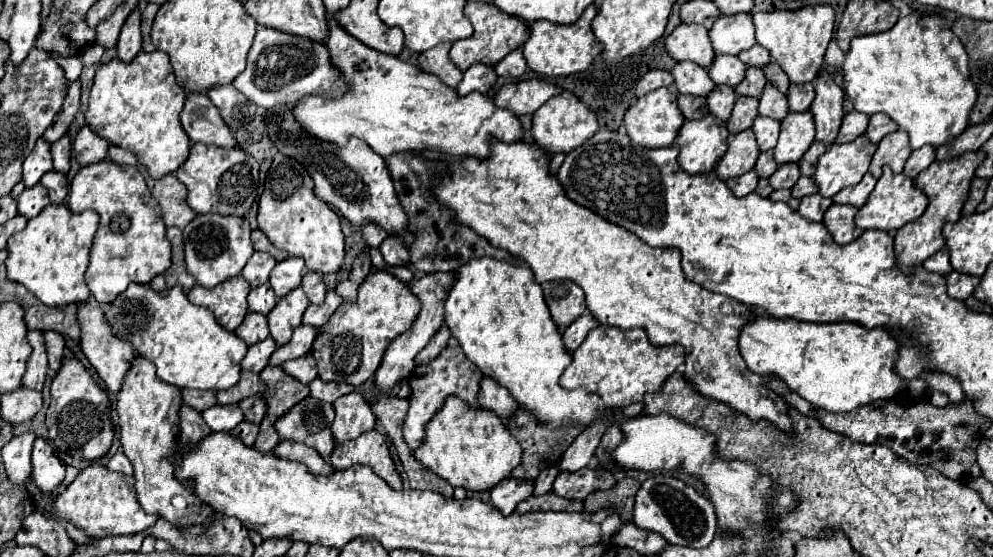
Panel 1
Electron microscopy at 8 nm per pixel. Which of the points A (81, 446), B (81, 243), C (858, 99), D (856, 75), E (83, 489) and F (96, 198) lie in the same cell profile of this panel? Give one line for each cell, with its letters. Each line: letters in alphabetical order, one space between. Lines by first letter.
A
B
C D
E
F

